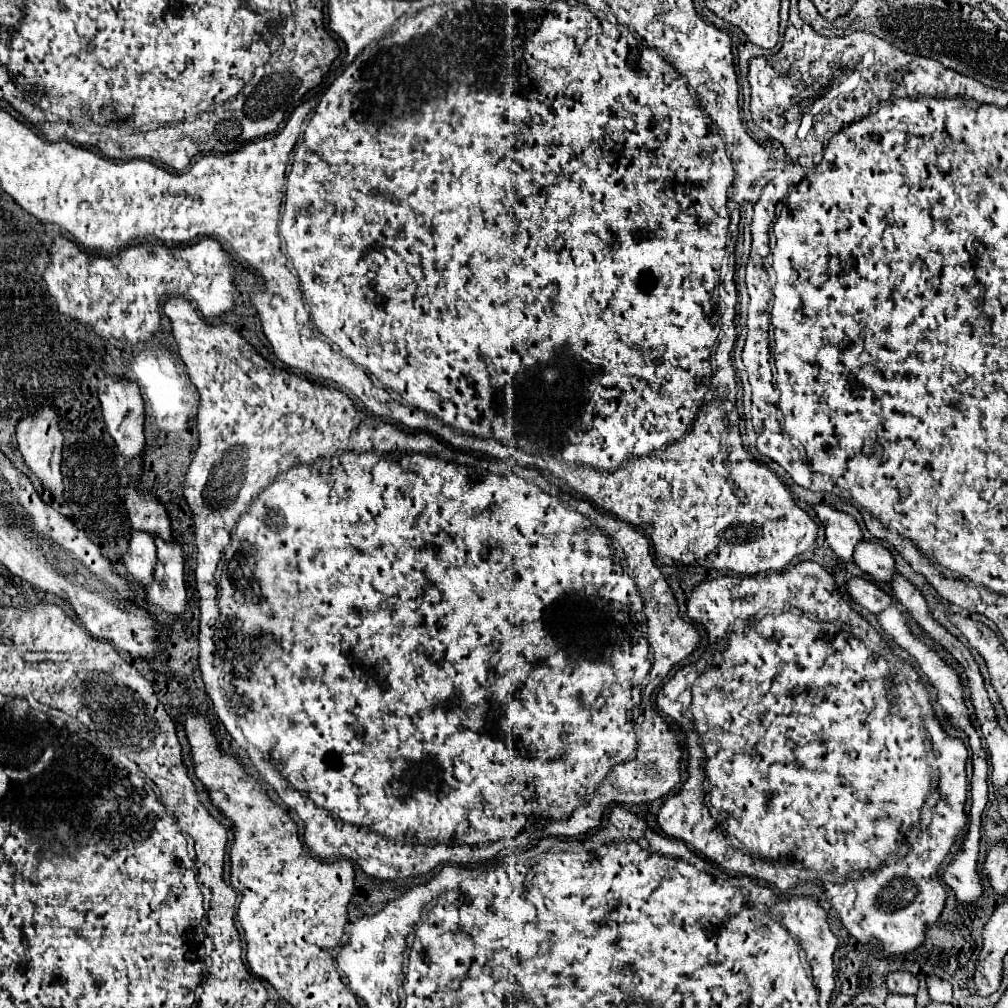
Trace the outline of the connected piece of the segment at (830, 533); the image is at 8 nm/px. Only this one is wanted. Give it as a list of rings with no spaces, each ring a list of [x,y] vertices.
[[[815,505],[815,513],[825,527],[825,539],[835,555],[839,555],[841,559],[851,559],[855,545],[863,539],[857,521],[851,515],[829,505]]]

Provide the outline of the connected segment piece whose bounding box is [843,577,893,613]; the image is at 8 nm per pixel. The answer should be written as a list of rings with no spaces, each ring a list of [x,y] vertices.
[[[861,577],[847,579],[847,583],[843,587],[849,593],[849,597],[857,605],[865,607],[869,613],[879,613],[879,611],[883,611],[885,607],[889,607],[893,603],[889,593],[885,593],[883,589],[879,589],[877,585],[873,585],[867,579],[861,579]]]

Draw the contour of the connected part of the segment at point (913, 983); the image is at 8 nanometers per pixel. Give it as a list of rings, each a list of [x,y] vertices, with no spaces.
[[[891,971],[885,975],[885,985],[889,993],[899,995],[915,995],[917,993],[917,977],[909,971]]]

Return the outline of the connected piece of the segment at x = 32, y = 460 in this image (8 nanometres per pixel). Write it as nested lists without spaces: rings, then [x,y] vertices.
[[[43,407],[41,411],[37,411],[35,415],[29,415],[27,419],[19,419],[17,427],[15,427],[15,435],[17,435],[17,443],[19,443],[19,451],[23,453],[25,463],[31,467],[31,471],[43,481],[43,485],[47,485],[51,489],[53,495],[61,495],[63,493],[63,483],[61,483],[61,449],[63,449],[63,435],[61,435],[61,427],[59,427],[59,411],[53,411],[53,407]]]

